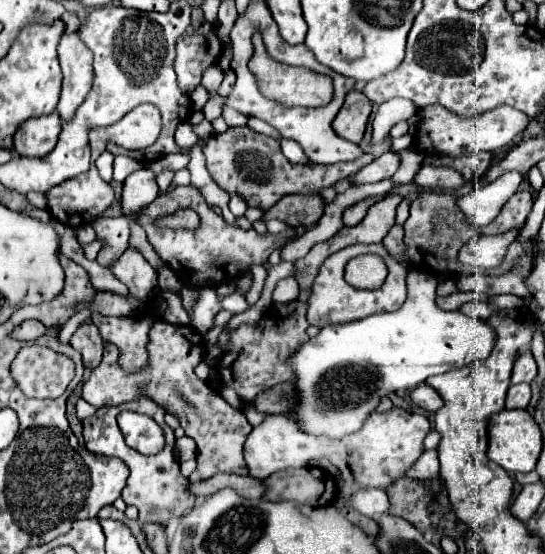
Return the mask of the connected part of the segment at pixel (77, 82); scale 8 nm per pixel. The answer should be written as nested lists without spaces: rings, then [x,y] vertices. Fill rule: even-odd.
[[[74,31],[62,35],[58,57],[64,73],[58,113],[62,119],[70,119],[92,87],[92,51],[82,43],[78,31]]]

